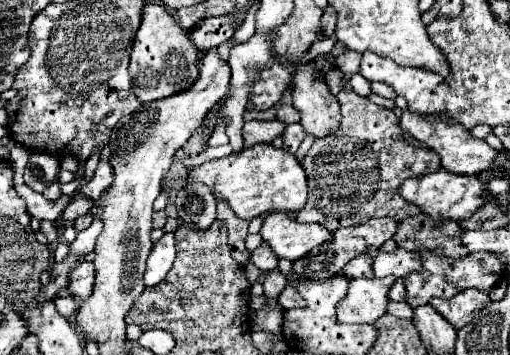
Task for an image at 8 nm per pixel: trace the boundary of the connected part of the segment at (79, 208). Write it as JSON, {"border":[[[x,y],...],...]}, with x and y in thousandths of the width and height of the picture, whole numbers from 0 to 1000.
{"border":[[[153,549],[153,555],[125,589],[125,600],[122,600],[122,611],[118,611],[122,634],[125,634],[125,628],[141,628],[141,623],[153,617],[157,606],[169,606],[169,600],[176,594],[176,583],[180,583],[180,566],[169,561],[169,555],[161,555],[161,549]]]}

